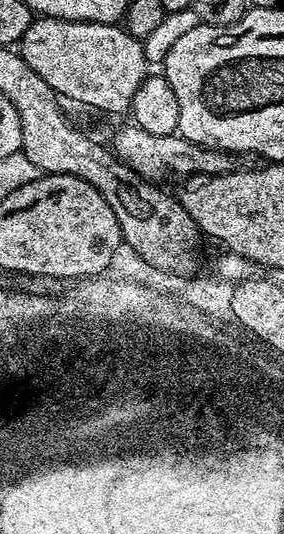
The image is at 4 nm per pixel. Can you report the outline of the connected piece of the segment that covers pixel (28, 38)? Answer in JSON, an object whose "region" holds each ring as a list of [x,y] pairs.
{"region":[[[38,16],[24,30],[20,54],[63,101],[75,100],[98,112],[129,113],[136,90],[148,75],[142,41],[118,24]]]}

